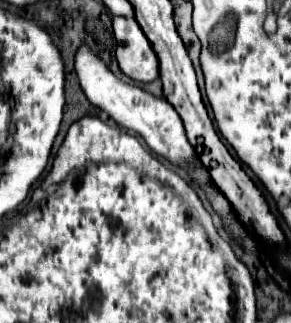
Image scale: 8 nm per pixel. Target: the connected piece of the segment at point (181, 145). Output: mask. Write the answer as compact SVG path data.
M82 44L76 50L76 74L80 80L80 86L86 94L86 98L98 106L100 110L104 110L110 118L116 120L118 126L126 128L126 130L134 130L138 132L146 144L160 156L166 156L168 160L172 160L174 164L182 166L194 156L192 146L186 138L182 120L178 116L178 112L174 110L174 106L166 100L166 98L156 98L150 92L142 90L136 84L126 84L122 82L106 64L104 60L96 54L96 50L92 50L90 46Z

